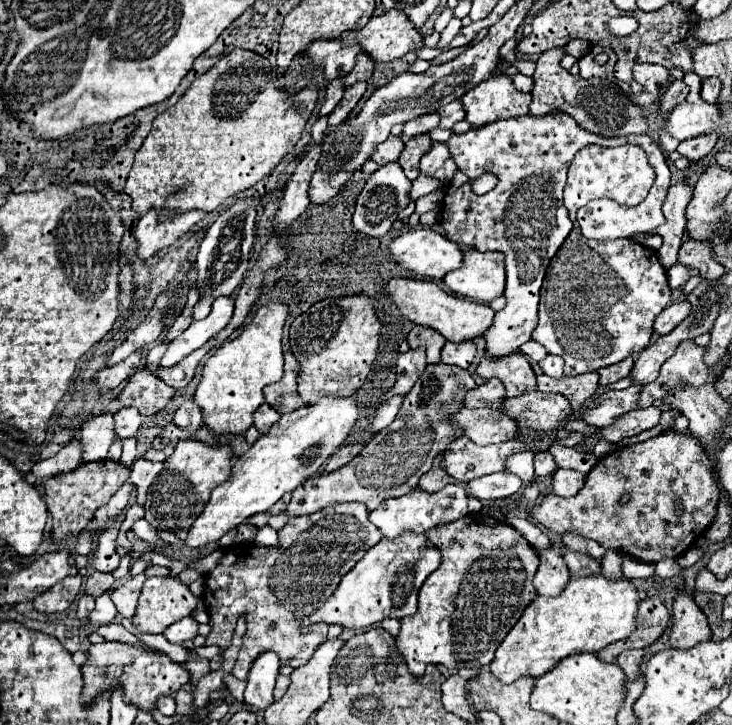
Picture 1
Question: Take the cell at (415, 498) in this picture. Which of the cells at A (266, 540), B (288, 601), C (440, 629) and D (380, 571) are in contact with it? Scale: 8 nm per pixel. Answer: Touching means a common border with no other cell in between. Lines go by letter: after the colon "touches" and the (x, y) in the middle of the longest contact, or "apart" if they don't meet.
A: apart
B: touches (375, 525)
C: touches (447, 522)
D: touches (403, 532)

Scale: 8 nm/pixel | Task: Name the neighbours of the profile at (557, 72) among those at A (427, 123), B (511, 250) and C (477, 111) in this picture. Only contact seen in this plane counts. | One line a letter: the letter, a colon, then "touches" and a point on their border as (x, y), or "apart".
A: apart
B: touches (585, 128)
C: touches (530, 102)

